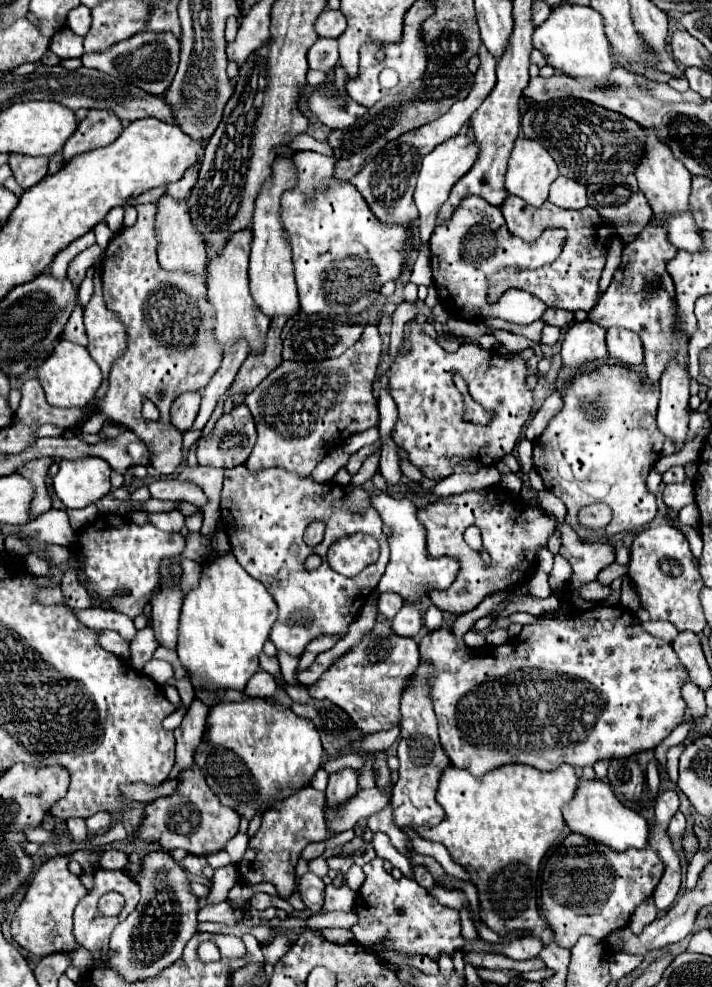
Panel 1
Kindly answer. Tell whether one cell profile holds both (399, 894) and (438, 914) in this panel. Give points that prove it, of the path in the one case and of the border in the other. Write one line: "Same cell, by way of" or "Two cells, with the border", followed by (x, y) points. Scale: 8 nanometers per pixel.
Same cell, by way of (419, 904)

